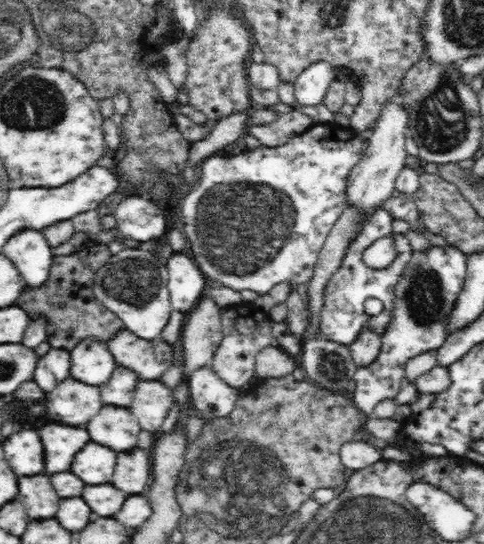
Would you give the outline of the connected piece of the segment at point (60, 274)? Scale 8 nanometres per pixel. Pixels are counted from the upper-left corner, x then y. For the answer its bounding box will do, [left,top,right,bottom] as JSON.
[17,242,125,352]

